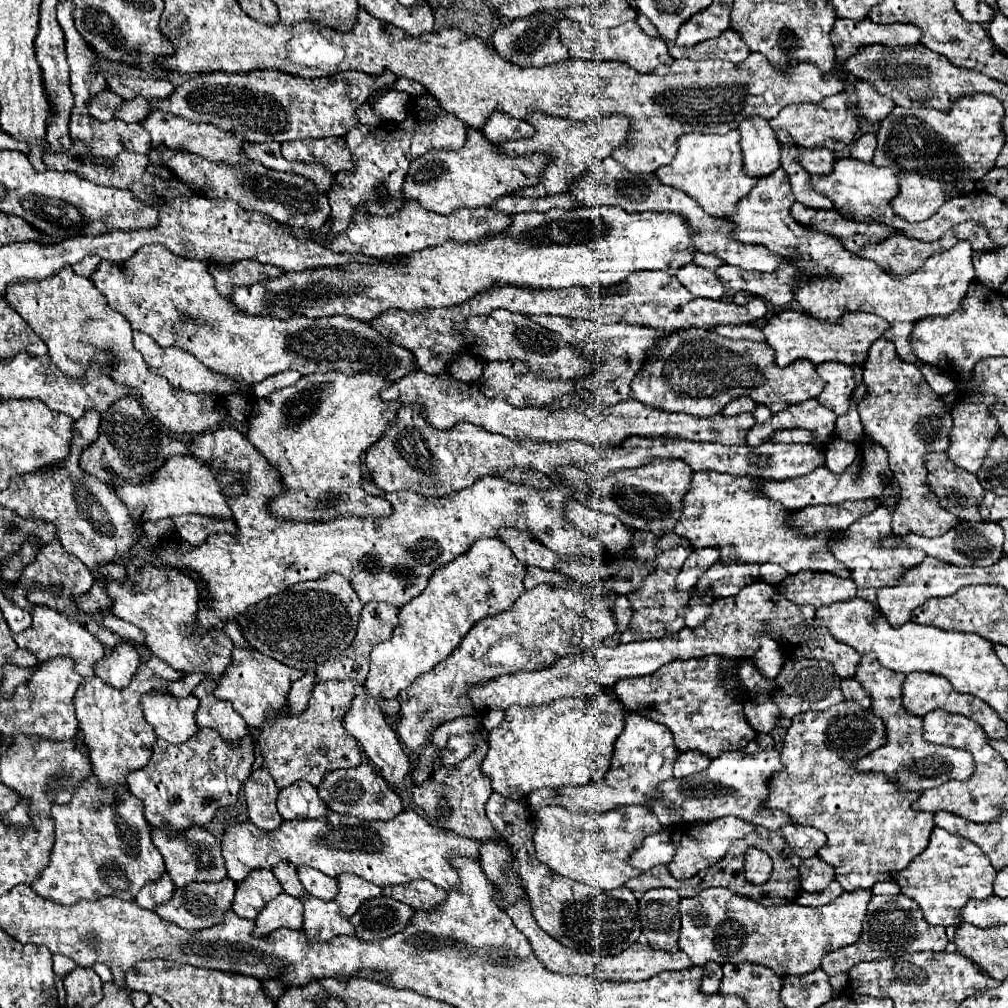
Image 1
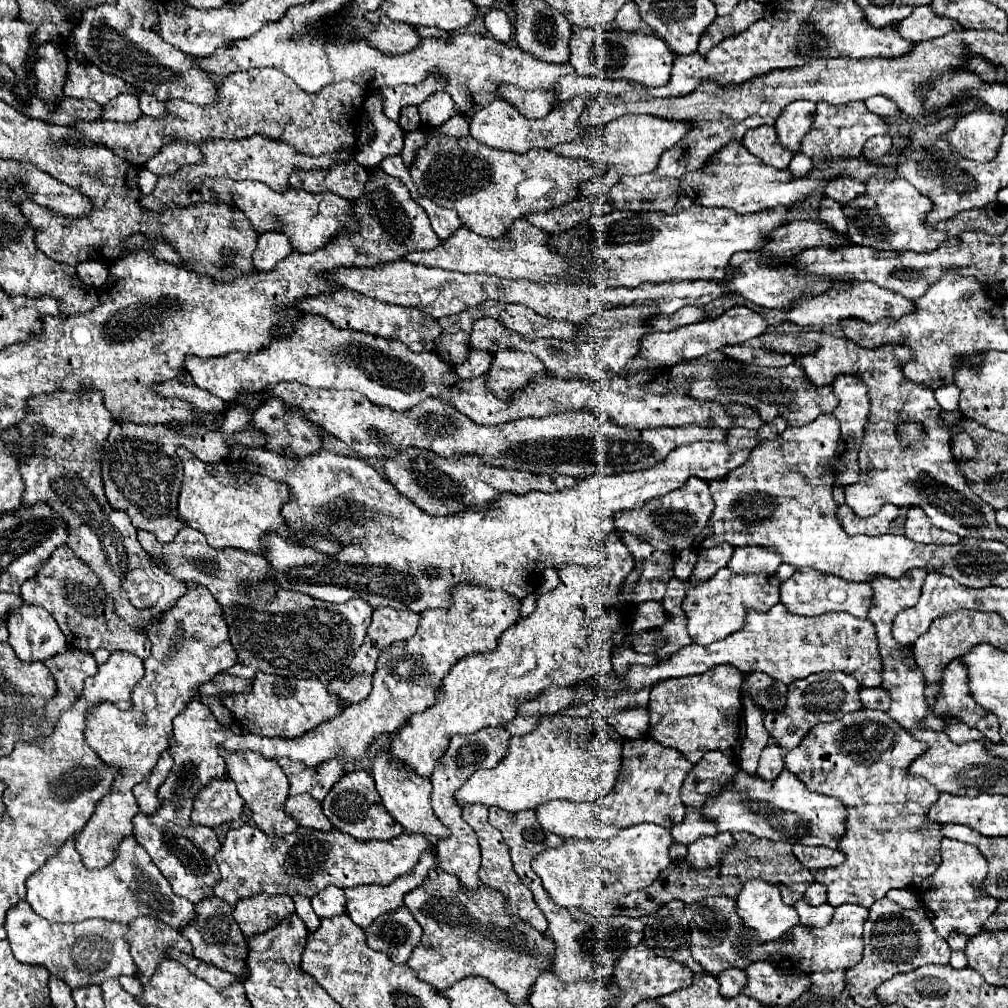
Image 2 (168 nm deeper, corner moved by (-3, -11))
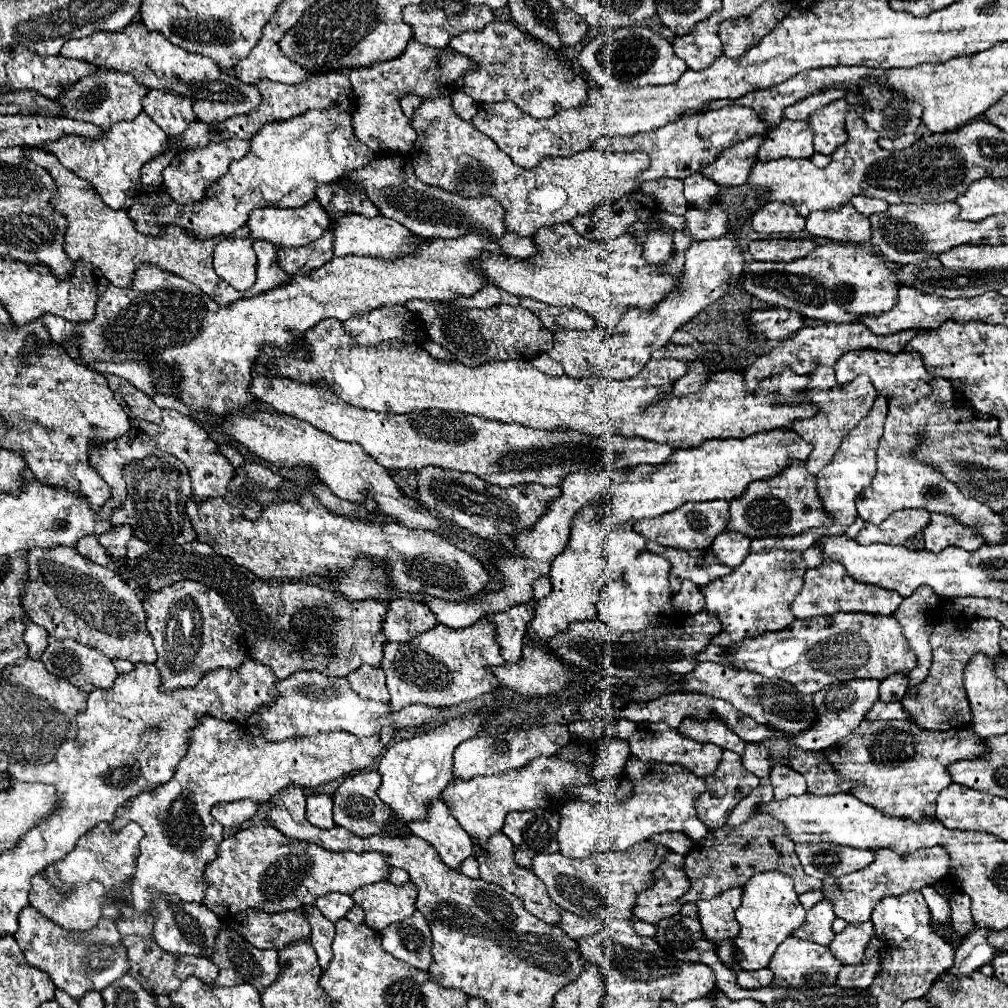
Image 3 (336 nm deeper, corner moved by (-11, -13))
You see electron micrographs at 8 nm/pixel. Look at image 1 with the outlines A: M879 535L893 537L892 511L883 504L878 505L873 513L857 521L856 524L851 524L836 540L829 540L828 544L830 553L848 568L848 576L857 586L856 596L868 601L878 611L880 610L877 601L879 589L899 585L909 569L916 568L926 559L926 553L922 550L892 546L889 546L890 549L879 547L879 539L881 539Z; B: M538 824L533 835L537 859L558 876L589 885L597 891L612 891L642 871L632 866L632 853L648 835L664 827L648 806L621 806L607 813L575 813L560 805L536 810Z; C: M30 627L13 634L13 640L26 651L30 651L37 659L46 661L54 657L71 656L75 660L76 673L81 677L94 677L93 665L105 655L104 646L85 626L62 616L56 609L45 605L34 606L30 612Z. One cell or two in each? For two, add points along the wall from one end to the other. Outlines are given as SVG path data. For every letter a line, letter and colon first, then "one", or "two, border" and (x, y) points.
A: one
B: one
C: one

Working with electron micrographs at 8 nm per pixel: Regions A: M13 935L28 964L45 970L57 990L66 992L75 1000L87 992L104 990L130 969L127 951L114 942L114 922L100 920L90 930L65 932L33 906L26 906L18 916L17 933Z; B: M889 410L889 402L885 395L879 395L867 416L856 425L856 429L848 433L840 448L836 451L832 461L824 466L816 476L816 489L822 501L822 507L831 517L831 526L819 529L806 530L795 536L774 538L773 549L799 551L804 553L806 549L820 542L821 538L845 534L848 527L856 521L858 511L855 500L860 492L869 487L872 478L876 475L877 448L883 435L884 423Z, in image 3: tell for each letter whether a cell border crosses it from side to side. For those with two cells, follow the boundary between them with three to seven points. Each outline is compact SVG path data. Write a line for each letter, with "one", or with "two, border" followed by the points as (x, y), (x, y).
A: one
B: one

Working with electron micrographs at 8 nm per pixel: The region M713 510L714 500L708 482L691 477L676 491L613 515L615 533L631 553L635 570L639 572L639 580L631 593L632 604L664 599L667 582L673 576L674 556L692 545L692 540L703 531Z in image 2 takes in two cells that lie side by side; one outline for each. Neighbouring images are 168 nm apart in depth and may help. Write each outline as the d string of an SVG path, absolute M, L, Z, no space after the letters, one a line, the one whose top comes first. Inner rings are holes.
M691 477L676 491L650 499L632 510L616 512L613 521L616 530L630 532L654 548L675 556L692 545L692 540L703 531L713 510L714 500L708 482Z
M615 530L615 533L631 553L635 570L639 572L639 580L631 593L632 604L663 600L667 582L673 576L674 556L639 540L630 532Z

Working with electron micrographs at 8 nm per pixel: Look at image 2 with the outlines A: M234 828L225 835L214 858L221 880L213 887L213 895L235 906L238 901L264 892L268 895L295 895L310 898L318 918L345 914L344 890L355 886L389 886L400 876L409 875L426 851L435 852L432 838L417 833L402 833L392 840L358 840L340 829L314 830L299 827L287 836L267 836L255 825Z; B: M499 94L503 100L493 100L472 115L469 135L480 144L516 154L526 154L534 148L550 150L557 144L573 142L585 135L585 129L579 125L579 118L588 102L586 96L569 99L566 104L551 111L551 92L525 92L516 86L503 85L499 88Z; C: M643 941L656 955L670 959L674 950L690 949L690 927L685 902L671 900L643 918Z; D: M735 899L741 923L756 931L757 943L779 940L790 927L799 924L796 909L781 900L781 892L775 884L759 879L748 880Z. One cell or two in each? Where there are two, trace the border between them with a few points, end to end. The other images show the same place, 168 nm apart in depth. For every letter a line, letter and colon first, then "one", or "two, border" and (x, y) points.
A: two, border (343, 890), (330, 884), (310, 898)
B: two, border (503, 99), (528, 118), (544, 117), (550, 110)
C: one
D: one

